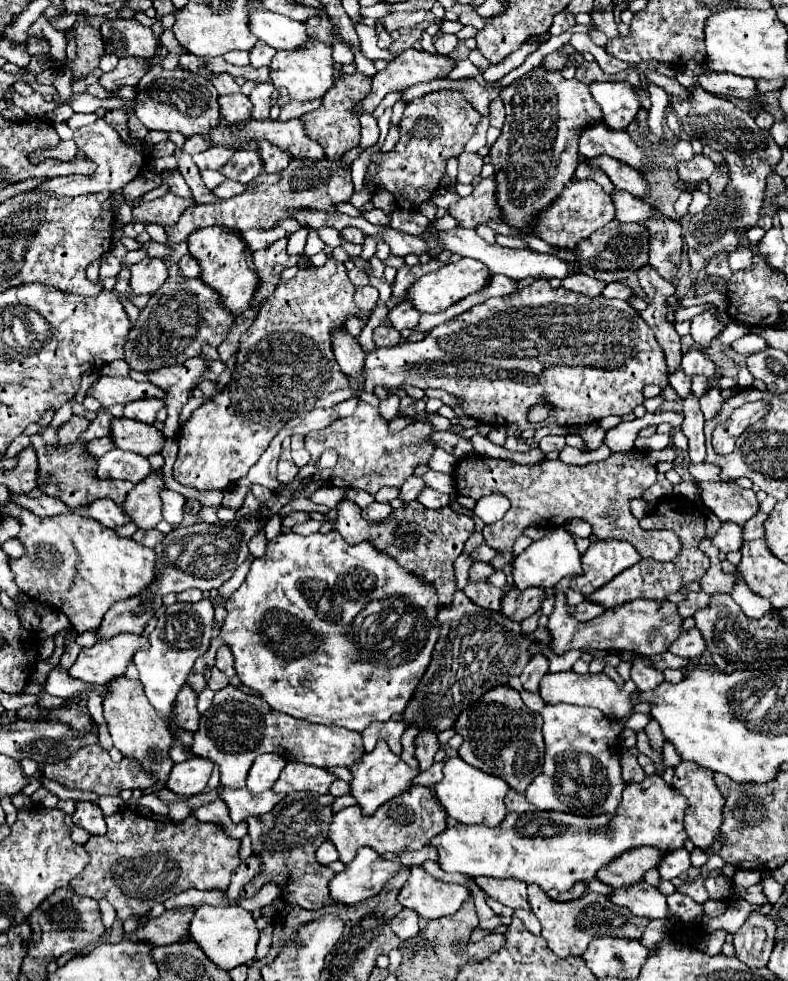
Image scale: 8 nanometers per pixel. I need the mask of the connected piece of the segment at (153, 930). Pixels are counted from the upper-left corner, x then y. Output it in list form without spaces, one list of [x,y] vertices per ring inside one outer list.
[[[174,908],[166,910],[162,916],[152,918],[142,930],[136,934],[130,934],[128,940],[142,940],[150,942],[152,946],[164,946],[164,944],[174,944],[180,942],[182,934],[188,932],[190,920],[194,916],[196,908]]]

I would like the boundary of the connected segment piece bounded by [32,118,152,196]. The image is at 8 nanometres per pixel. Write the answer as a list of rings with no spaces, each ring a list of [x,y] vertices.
[[[98,118],[94,124],[88,124],[88,126],[82,126],[80,130],[76,130],[74,132],[74,142],[86,154],[86,158],[96,162],[96,166],[98,166],[96,172],[91,176],[70,175],[44,180],[36,188],[32,188],[32,192],[58,194],[58,196],[116,192],[116,190],[124,188],[128,182],[132,182],[136,176],[140,176],[142,168],[152,160],[152,156],[148,156],[144,152],[138,152],[134,146],[126,144],[124,140],[120,140],[120,134],[112,126],[108,126],[102,118]]]

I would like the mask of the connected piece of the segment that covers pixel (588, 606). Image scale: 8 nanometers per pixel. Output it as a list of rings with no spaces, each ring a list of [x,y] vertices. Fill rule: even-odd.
[[[584,600],[582,604],[578,604],[578,606],[576,606],[574,618],[576,618],[576,620],[580,620],[580,622],[588,622],[588,620],[592,620],[592,618],[600,616],[602,612],[604,612],[604,606],[594,604],[594,602],[590,602],[590,600]]]

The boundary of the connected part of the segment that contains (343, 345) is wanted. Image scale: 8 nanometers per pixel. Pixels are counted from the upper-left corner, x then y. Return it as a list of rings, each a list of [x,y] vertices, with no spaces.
[[[346,328],[334,330],[332,334],[332,350],[336,356],[336,362],[344,370],[344,374],[350,376],[352,386],[360,384],[360,372],[362,372],[362,362],[364,362],[364,350],[358,344],[358,340],[348,334]]]

